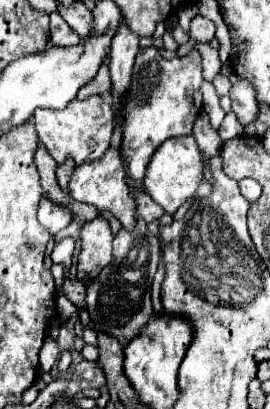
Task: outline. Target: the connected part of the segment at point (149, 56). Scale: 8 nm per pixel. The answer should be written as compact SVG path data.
M145 48L137 54L133 80L127 90L127 98L123 102L123 120L121 120L121 154L127 158L127 172L135 182L135 200L137 200L137 214L145 222L153 222L163 216L163 208L151 202L143 186L147 162L155 154L155 150L169 138L177 136L191 136L193 124L203 110L203 96L201 96L201 54L189 52L183 58L163 60L155 48Z

